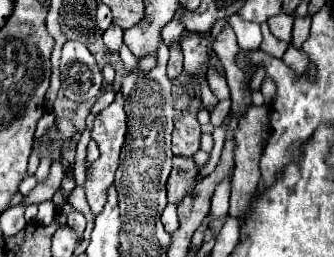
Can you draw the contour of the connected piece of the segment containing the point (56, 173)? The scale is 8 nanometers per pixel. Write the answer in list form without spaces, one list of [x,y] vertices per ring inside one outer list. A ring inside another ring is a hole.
[[[53,162],[51,166],[51,172],[49,172],[49,178],[43,182],[43,184],[37,184],[29,196],[25,196],[25,204],[39,204],[39,202],[45,202],[45,200],[51,200],[53,194],[59,190],[61,186],[61,180],[63,180],[63,174],[65,174],[65,168],[61,162]]]

